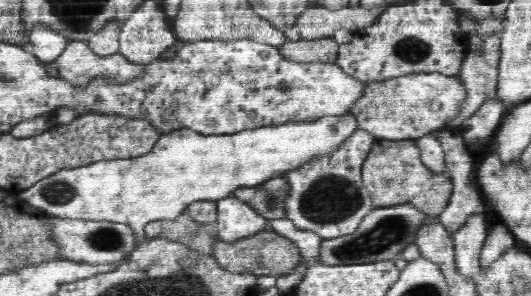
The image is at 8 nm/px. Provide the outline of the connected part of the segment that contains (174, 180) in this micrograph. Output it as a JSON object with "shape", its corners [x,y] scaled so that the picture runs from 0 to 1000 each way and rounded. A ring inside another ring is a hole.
{"shape":[[[650,389],[603,392],[595,405],[550,405],[518,429],[484,429],[433,456],[377,456],[358,439],[328,439],[307,453],[275,524],[245,537],[188,541],[156,564],[115,568],[100,591],[75,605],[51,642],[38,645],[34,679],[79,713],[83,726],[154,743],[209,743],[239,757],[254,791],[254,828],[271,801],[275,753],[328,743],[367,679],[409,682],[437,662],[454,632],[478,632],[503,605],[561,574],[595,534],[621,530],[672,446],[670,395]]]}

